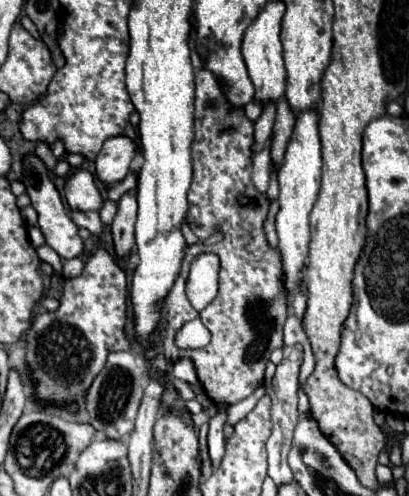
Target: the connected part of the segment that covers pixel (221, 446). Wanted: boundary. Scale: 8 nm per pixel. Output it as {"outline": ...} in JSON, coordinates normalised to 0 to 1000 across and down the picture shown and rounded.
{"outline":[[[501,790],[496,798],[526,819],[531,835],[516,843],[511,851],[511,915],[516,915],[516,927],[521,927],[521,944],[535,940],[545,915],[550,915],[550,883],[545,883],[545,859],[555,851],[555,815],[531,815],[521,810]]]}

